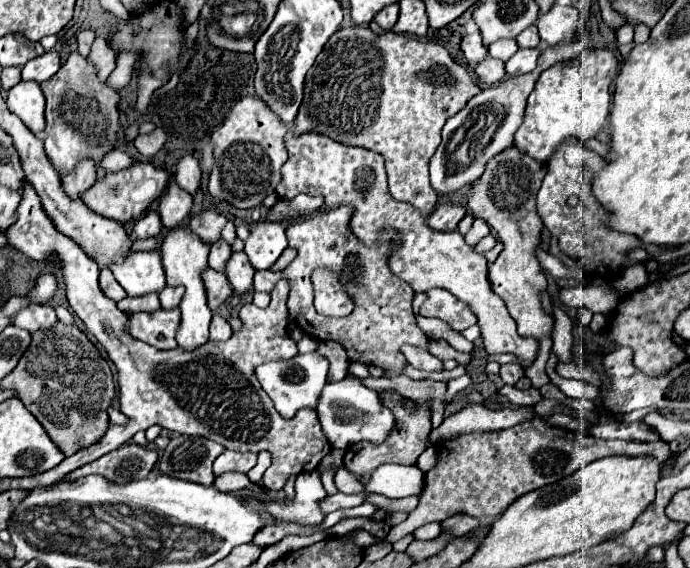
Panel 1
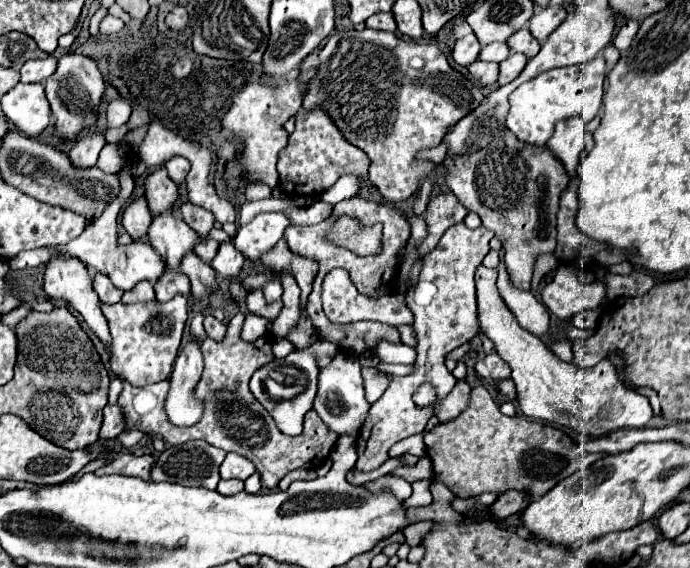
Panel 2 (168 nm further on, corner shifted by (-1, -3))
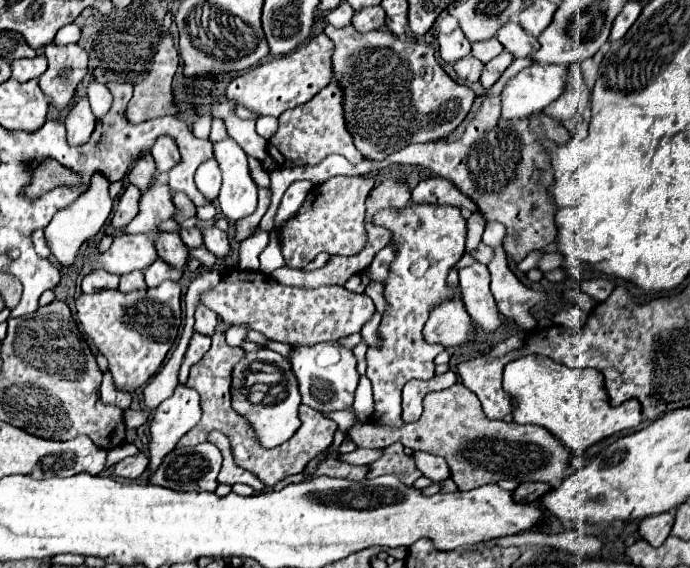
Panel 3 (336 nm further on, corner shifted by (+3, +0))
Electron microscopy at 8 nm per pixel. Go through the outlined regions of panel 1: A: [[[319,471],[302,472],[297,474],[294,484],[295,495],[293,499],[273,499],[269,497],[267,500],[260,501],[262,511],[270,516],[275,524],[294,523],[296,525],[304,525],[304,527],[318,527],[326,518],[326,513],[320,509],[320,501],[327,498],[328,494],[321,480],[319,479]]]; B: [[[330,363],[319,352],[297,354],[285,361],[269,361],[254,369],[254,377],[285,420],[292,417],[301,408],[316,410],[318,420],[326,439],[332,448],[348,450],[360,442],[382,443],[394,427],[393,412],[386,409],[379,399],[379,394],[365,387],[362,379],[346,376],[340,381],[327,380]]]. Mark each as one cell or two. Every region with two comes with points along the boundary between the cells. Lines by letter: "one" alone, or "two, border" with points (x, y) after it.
A: one
B: two, border (327, 380), (320, 390), (316, 408)

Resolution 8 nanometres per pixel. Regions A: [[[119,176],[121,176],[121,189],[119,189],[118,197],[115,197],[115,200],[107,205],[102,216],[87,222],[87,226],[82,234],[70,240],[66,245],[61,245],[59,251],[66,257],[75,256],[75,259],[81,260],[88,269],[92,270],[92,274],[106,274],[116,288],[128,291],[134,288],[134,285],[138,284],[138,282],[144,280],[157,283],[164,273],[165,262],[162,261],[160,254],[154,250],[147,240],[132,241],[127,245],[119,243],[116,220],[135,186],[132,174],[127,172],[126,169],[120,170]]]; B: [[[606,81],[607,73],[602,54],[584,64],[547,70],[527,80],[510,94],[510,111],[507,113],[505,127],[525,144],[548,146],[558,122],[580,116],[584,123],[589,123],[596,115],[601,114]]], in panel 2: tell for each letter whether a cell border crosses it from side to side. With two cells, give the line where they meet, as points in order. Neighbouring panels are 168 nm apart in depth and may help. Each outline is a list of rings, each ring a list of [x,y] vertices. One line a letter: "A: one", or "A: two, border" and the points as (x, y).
A: one
B: one

